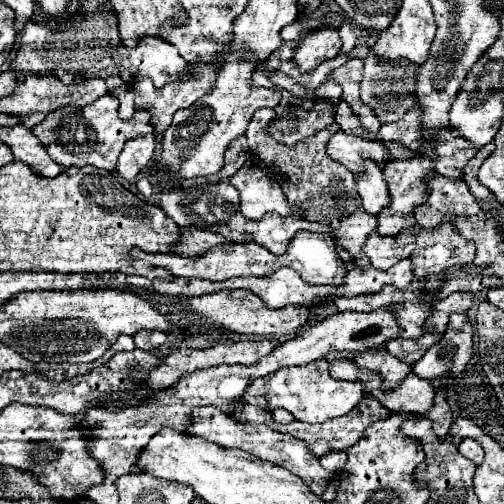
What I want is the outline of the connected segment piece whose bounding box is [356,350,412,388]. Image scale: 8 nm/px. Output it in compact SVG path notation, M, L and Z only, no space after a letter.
M386 350L364 352L362 356L356 358L356 364L360 364L360 368L380 372L380 376L384 378L384 384L388 384L388 388L392 388L392 384L398 384L400 380L404 380L404 376L408 376L408 372L412 372L412 368L408 364L396 360Z

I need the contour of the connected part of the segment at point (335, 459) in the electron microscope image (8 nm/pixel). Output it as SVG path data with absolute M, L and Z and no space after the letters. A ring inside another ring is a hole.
M330 452L330 456L324 456L324 458L320 460L320 464L322 464L328 472L338 474L338 472L342 472L342 468L344 468L344 464L346 464L344 452Z

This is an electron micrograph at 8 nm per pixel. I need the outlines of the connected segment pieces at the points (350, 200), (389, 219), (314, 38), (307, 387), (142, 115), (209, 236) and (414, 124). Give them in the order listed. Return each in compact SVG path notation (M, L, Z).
M263 108L255 112L246 130L250 150L258 158L262 158L264 164L274 172L288 200L294 206L304 206L304 218L316 220L320 224L332 224L340 244L344 244L344 248L352 254L354 266L370 266L368 258L362 254L362 246L364 246L364 240L368 240L368 234L376 230L376 218L368 216L364 208L360 208L358 192L348 190L348 188L356 188L354 174L348 168L344 168L340 162L332 160L326 152L326 144L332 138L332 134L340 132L342 128L336 122L332 122L328 128L320 130L316 136L310 136L308 140L302 140L300 144L286 146L282 142L272 140L266 132L268 123L274 119L276 114L273 109Z
M414 152L414 158L406 158L406 160L394 160L388 162L388 166L384 168L384 178L388 182L390 188L390 196L392 196L392 204L388 208L384 208L378 214L378 232L384 236L396 236L398 232L402 232L404 228L412 228L416 226L416 218L414 212L418 206L426 204L428 200L428 180L434 176L434 160L424 154L424 152Z
M322 26L318 30L310 30L296 46L292 54L292 62L302 70L314 70L324 60L332 60L338 56L342 48L342 40L338 30L332 26Z
M326 358L314 360L312 364L306 364L306 366L282 368L280 372L274 372L272 376L264 376L260 380L254 380L242 396L244 404L252 404L252 406L258 406L258 408L268 410L268 412L274 412L276 408L284 408L296 420L308 422L308 424L324 422L324 420L336 418L336 416L344 416L360 400L362 400L360 384L352 384L352 382L344 382L344 380L332 380L332 376L328 372Z
M106 94L84 108L72 106L72 108L60 108L60 112L52 112L40 124L36 124L32 132L42 142L42 146L56 164L64 168L70 166L80 168L90 164L112 172L116 168L118 156L126 140L152 132L152 124L150 124L150 114L146 110L136 110L130 120L122 120L118 116L118 98Z
M180 228L180 244L176 244L176 254L186 258L200 258L208 250L230 244L232 240L214 234L214 232L202 232L200 228Z
M416 104L408 114L404 114L400 122L382 126L378 132L378 138L392 140L392 142L398 142L402 146L416 150L422 146L418 132L420 132L420 106Z

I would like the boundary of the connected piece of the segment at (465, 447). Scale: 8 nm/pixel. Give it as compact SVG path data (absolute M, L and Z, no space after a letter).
M464 438L464 440L458 444L458 452L460 452L462 456L466 456L468 460L472 460L476 466L482 464L482 460L484 460L484 450L482 450L482 446L480 446L476 440L472 440L472 438Z

